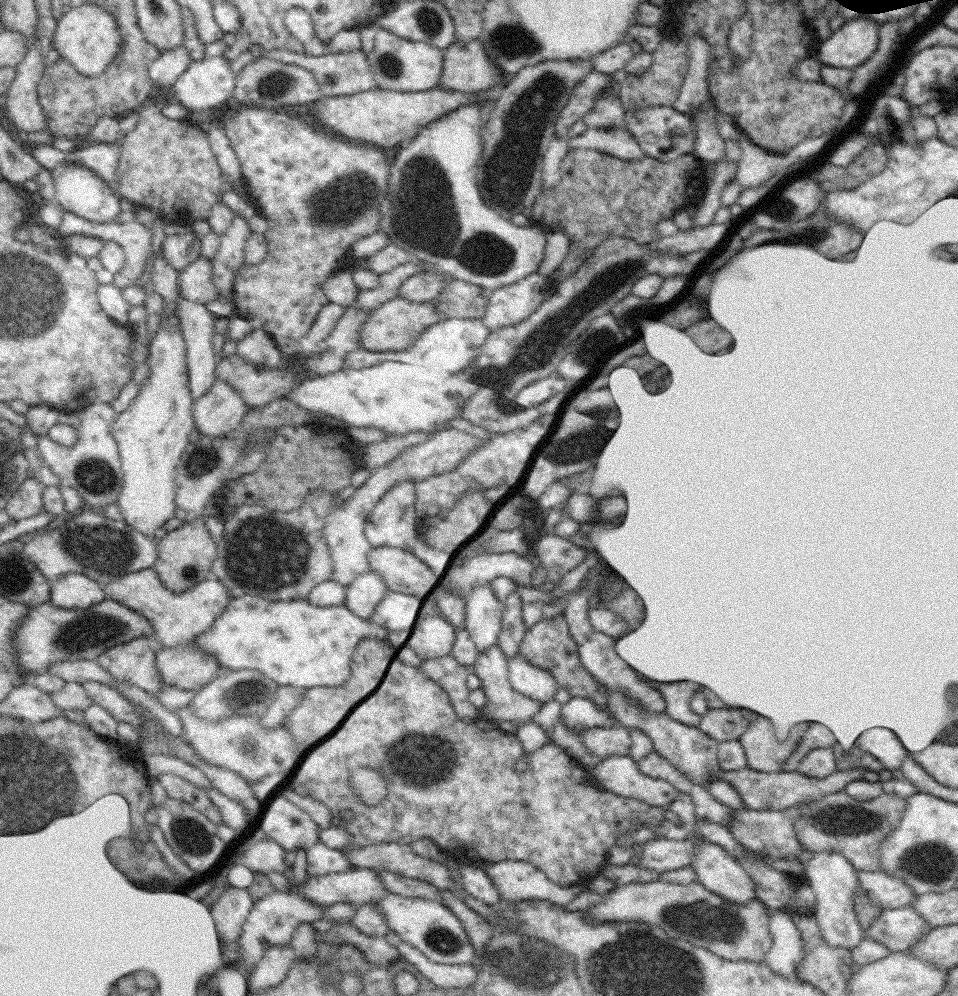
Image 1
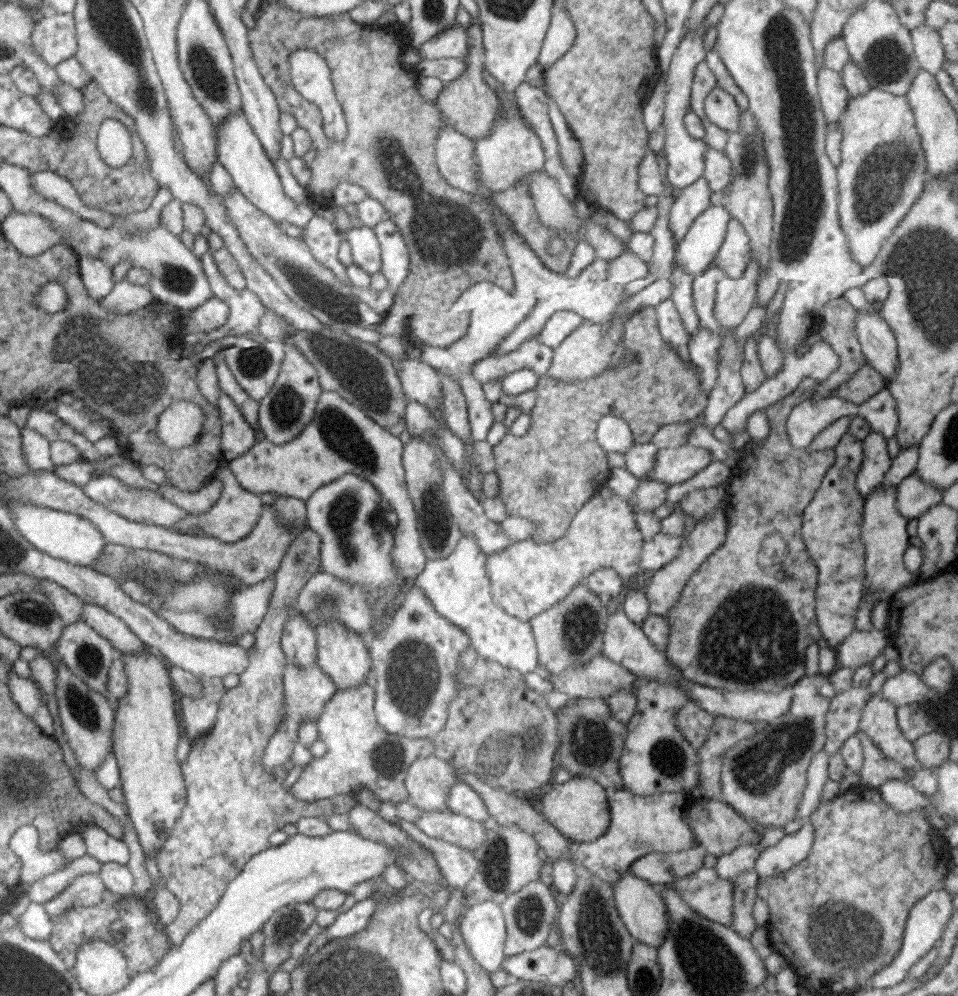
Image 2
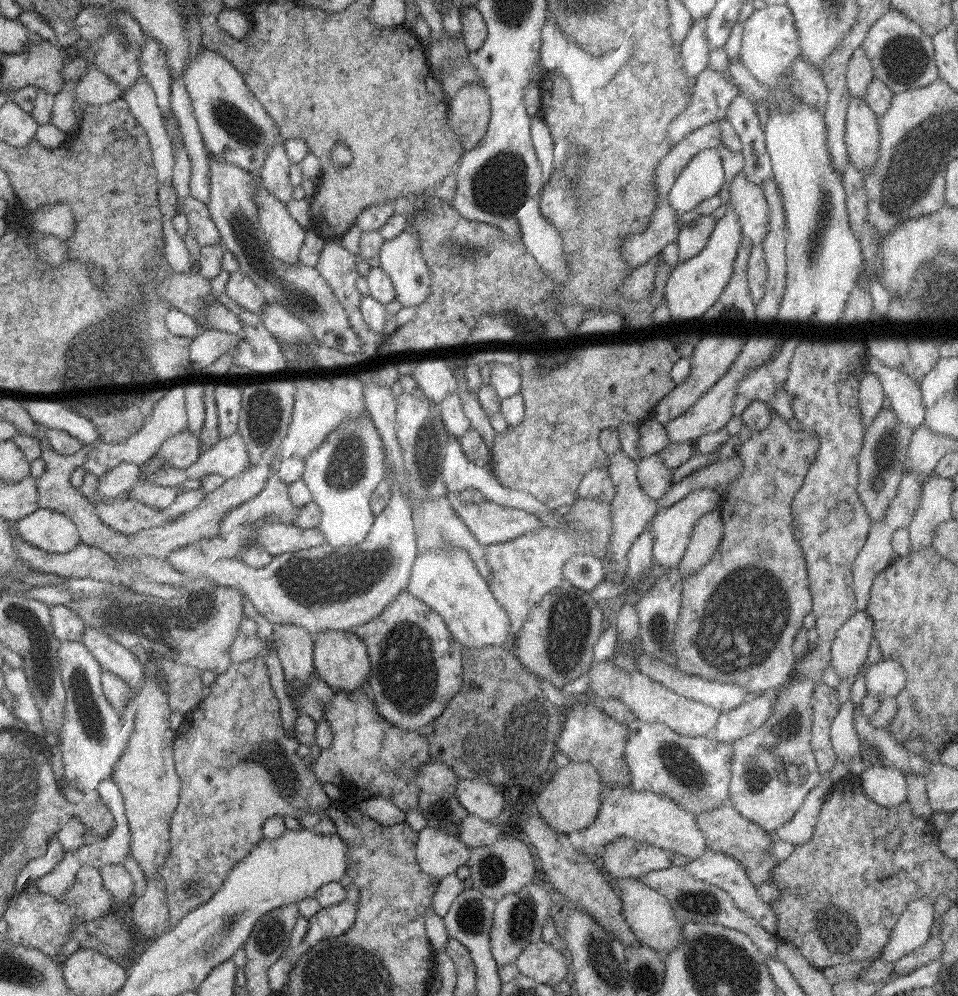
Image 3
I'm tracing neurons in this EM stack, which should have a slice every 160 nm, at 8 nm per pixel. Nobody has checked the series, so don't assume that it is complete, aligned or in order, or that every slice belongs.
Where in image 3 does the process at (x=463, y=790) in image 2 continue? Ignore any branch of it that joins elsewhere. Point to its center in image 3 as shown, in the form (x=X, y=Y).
(x=483, y=801)

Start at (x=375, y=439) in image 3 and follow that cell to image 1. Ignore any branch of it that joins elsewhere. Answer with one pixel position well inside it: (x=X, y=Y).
(x=397, y=398)

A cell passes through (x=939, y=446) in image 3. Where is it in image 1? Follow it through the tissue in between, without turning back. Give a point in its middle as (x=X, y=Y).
(x=356, y=887)

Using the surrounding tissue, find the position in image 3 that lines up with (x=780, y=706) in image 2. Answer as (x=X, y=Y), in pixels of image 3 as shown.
(x=773, y=691)

